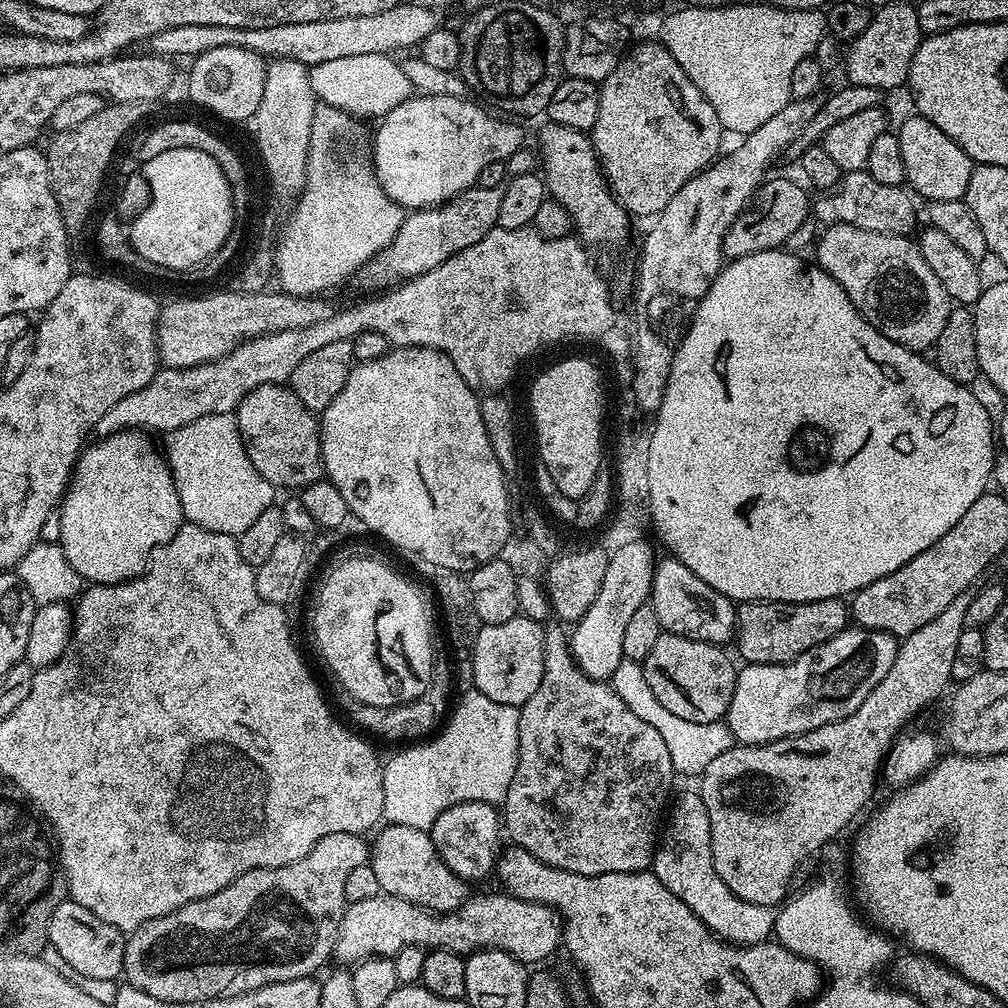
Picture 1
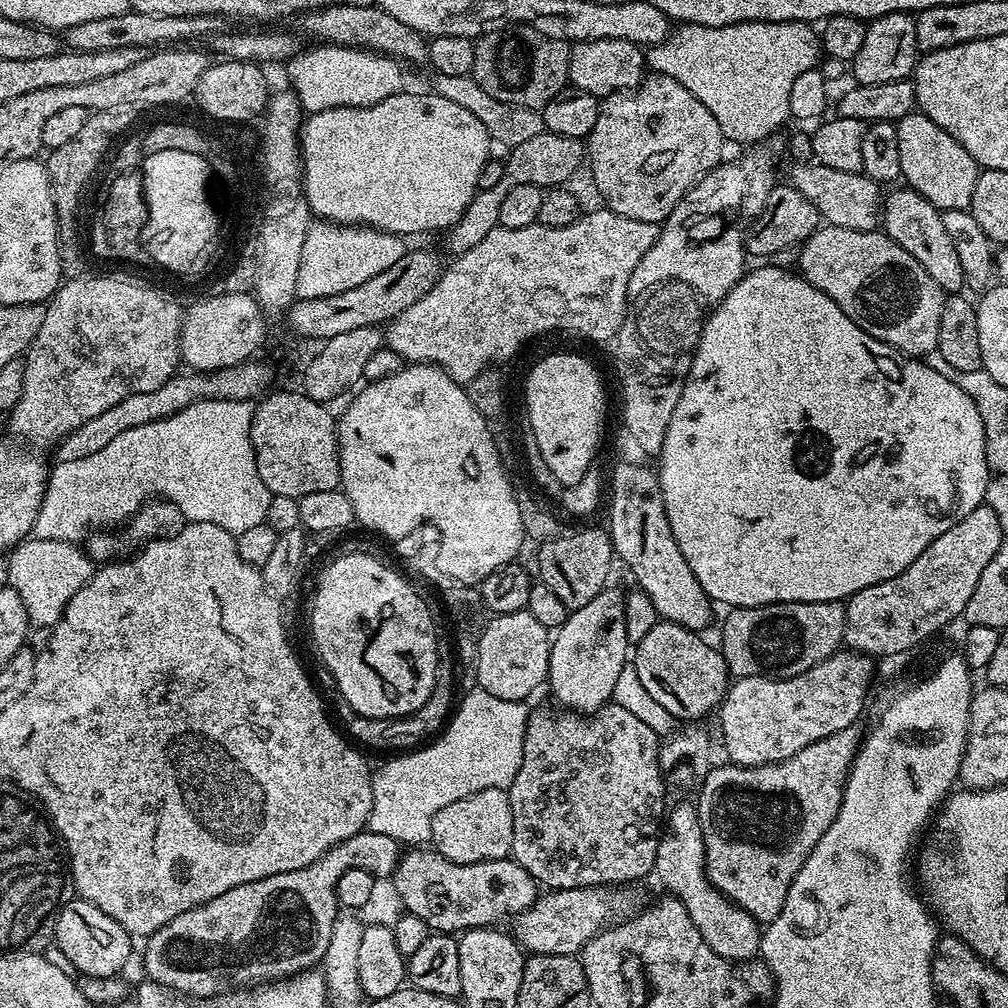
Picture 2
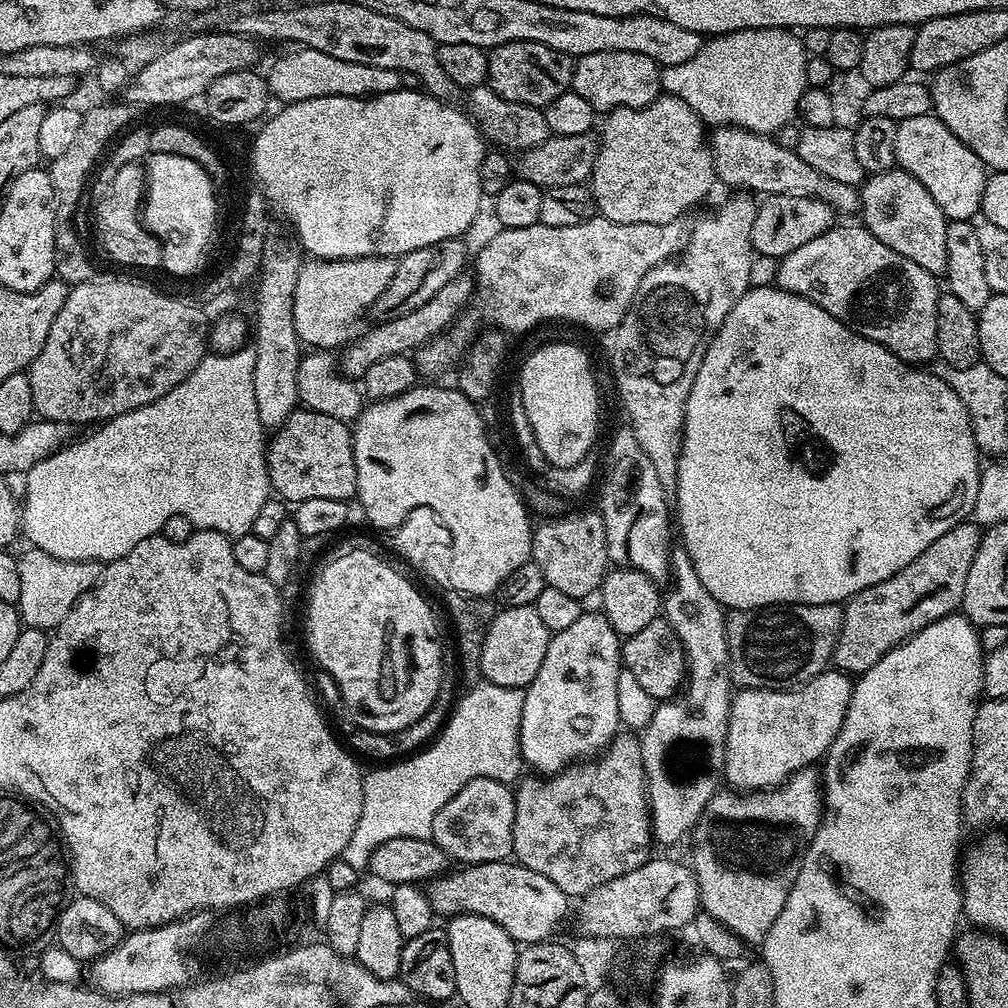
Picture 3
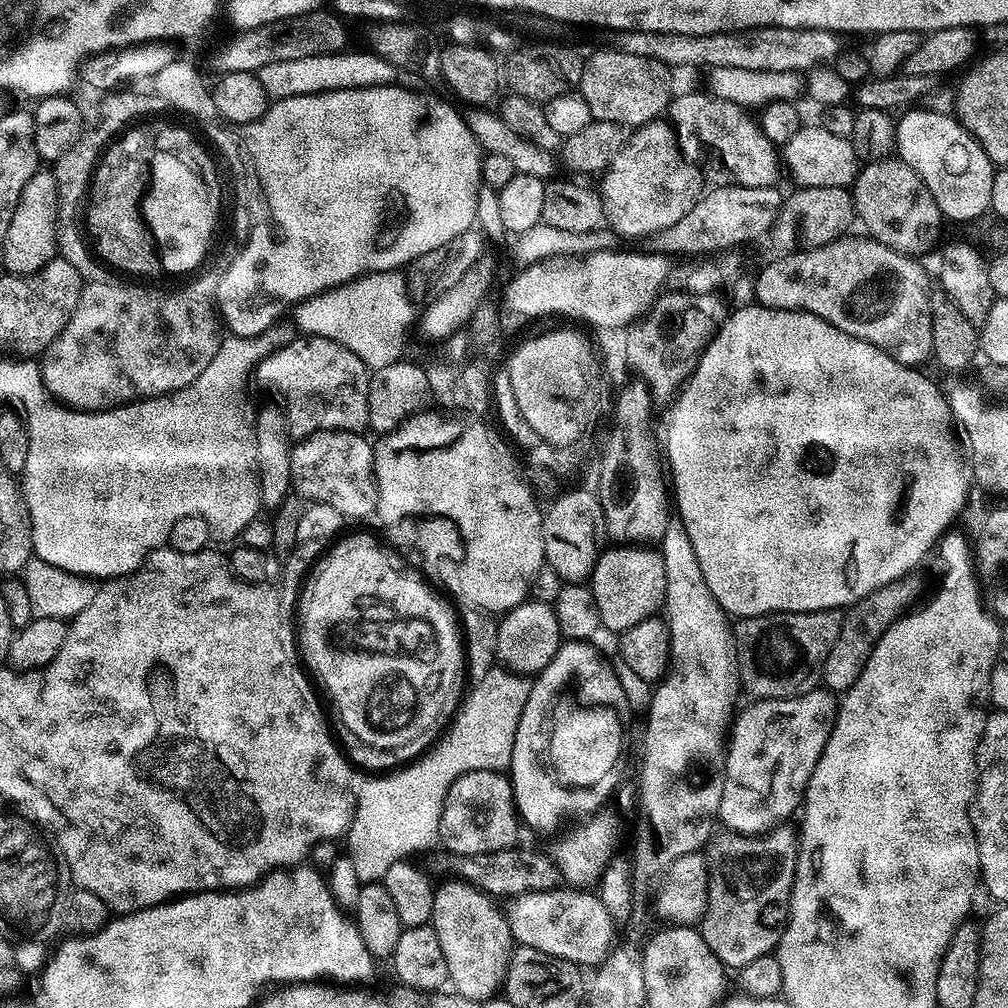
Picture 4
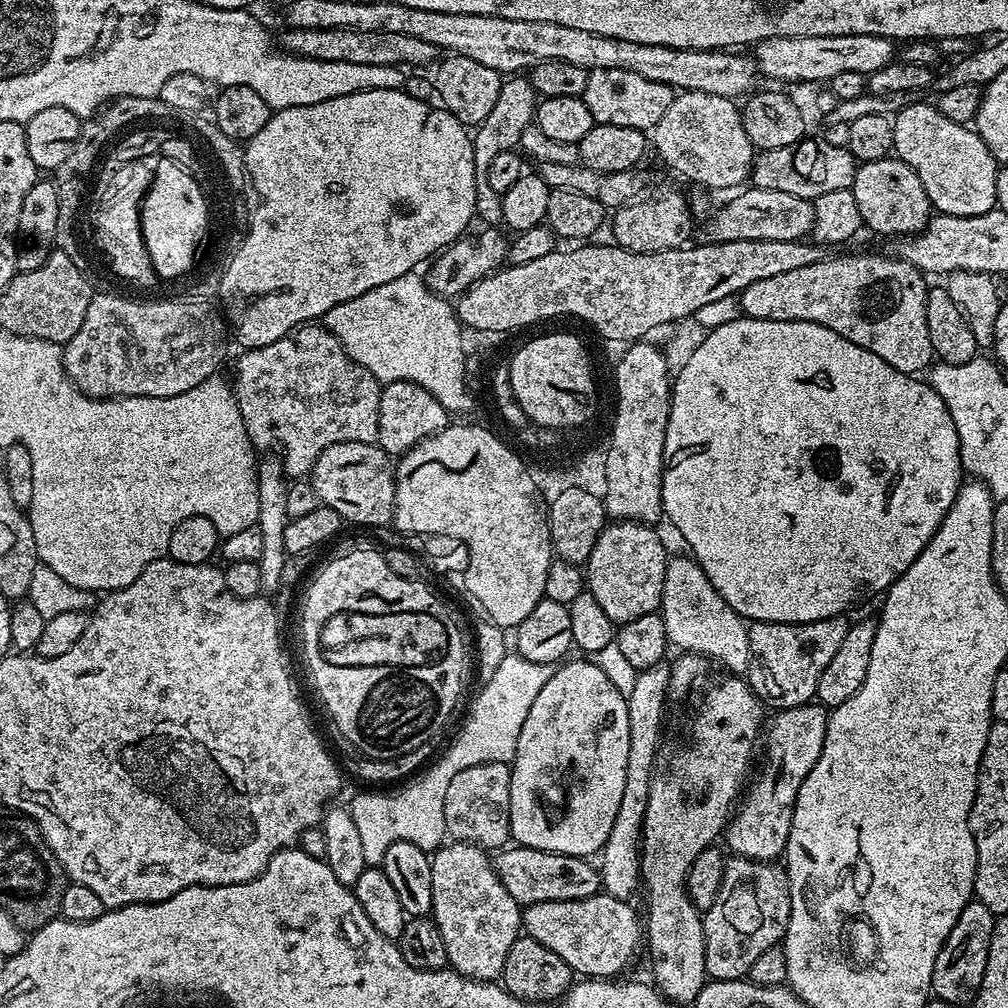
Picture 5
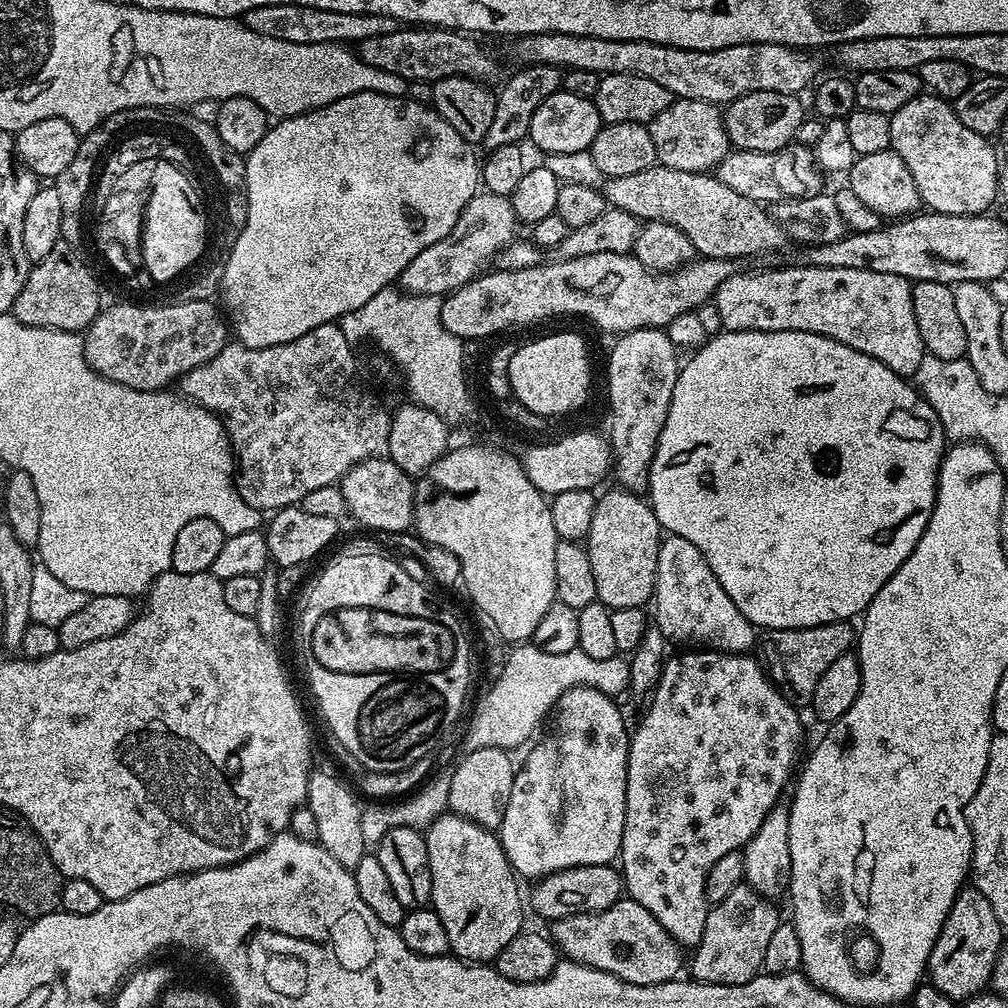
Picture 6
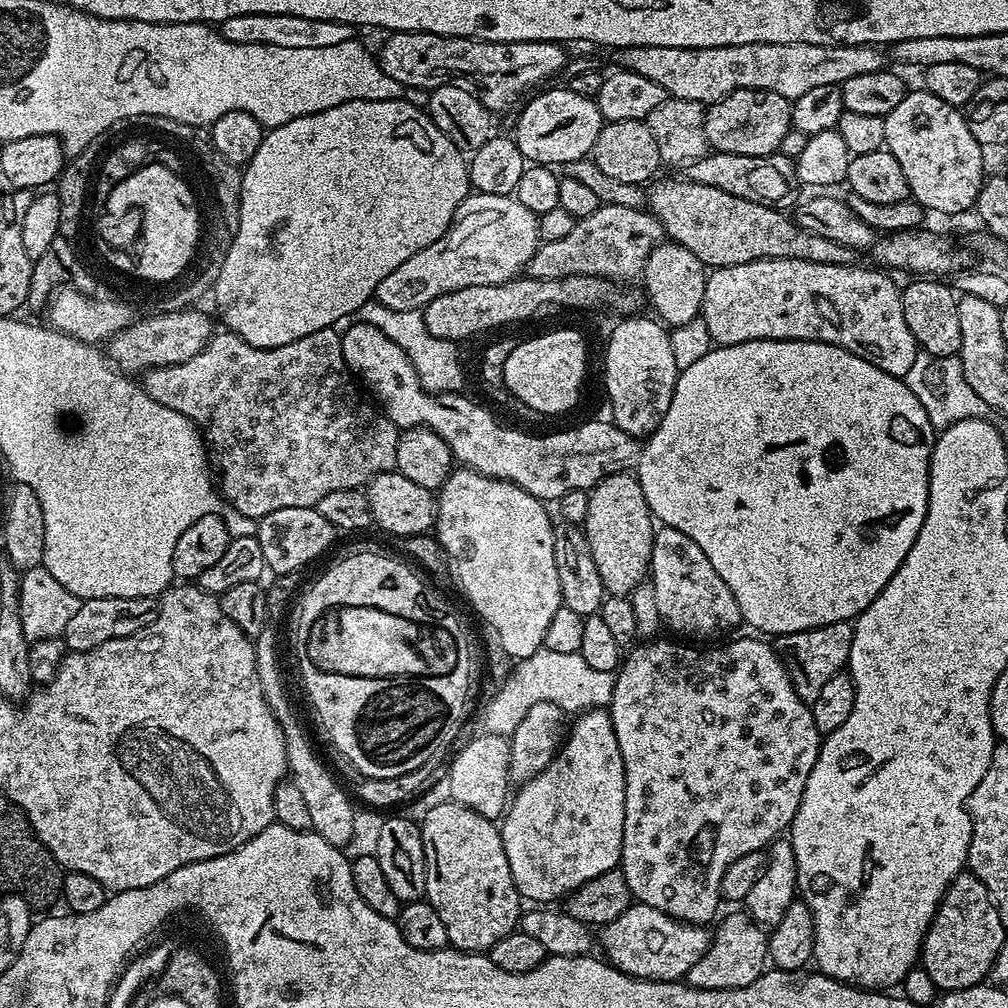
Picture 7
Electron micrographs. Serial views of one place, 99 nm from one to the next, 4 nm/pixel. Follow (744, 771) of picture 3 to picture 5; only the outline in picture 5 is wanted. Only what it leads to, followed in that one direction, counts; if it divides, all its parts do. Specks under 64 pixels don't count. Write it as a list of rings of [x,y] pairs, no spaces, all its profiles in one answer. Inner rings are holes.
[[[809,702],[793,708],[779,709],[773,715],[776,717],[773,720],[771,717],[767,721],[766,735],[763,737],[762,744],[763,747],[764,744],[768,747],[768,757],[765,758],[760,773],[758,768],[755,775],[751,777],[735,809],[734,819],[726,829],[729,853],[761,862],[776,862],[783,857],[798,790],[806,774],[810,774],[814,762],[818,762],[818,754],[822,754],[828,729],[828,713],[829,709],[823,704]]]

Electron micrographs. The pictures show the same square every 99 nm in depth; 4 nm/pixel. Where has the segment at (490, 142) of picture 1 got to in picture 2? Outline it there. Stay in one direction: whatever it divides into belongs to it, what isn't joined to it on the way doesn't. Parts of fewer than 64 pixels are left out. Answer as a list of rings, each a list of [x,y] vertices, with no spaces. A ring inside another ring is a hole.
[[[411,90],[402,91],[397,96],[386,98],[369,108],[331,108],[313,112],[305,119],[301,127],[299,143],[300,155],[303,159],[305,196],[309,200],[313,217],[333,224],[355,224],[377,228],[380,232],[392,232],[395,236],[405,238],[416,236],[419,232],[440,234],[454,222],[458,222],[458,218],[462,218],[466,206],[470,206],[470,202],[476,197],[478,174],[482,174],[482,166],[490,158],[490,152],[488,152],[490,137],[486,126],[482,126],[482,122],[478,122],[478,118],[474,118],[474,114],[470,114],[470,110],[462,110],[462,106],[458,106],[458,102],[450,102],[450,98],[442,98],[435,94],[423,96],[422,93],[411,92]]]

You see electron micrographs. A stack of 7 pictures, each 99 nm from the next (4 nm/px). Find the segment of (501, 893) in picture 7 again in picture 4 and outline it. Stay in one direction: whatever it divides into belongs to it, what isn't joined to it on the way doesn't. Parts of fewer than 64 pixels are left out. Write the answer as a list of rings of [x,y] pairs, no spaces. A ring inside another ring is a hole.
[[[448,878],[439,885],[434,894],[434,910],[431,926],[438,934],[438,943],[442,946],[442,954],[446,958],[446,970],[451,987],[460,996],[471,1000],[491,1000],[503,989],[504,979],[508,973],[508,961],[512,959],[514,941],[508,925],[507,915],[496,909],[497,901],[486,892],[480,891],[463,880]]]

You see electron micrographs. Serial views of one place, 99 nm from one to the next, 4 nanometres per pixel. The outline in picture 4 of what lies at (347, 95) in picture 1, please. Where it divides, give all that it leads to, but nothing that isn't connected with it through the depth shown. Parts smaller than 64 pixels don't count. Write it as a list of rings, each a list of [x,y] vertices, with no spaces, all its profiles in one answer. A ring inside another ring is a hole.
[[[361,50],[335,52],[332,56],[297,58],[295,62],[270,62],[259,70],[260,81],[273,101],[291,96],[309,96],[334,90],[367,90],[383,84],[391,85],[396,79],[397,69],[390,62],[378,59],[372,53]]]

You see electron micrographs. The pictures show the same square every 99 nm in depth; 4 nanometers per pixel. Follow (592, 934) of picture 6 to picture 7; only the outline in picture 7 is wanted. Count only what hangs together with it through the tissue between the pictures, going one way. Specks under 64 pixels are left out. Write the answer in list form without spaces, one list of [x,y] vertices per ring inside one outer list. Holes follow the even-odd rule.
[[[639,902],[631,904],[625,912],[618,914],[618,918],[614,918],[614,922],[603,925],[599,932],[598,944],[604,947],[603,959],[618,971],[634,976],[637,980],[679,981],[687,977],[690,966],[694,966],[694,962],[698,962],[698,958],[702,958],[702,954],[706,954],[706,950],[712,944],[712,932],[707,927],[685,924],[662,910],[654,910],[654,906],[646,906]]]

